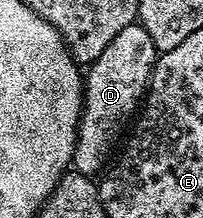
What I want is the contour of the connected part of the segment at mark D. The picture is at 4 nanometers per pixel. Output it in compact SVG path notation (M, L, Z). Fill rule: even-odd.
M133 22L121 29L121 33L117 33L117 37L113 37L113 41L105 45L101 57L97 57L86 68L83 80L83 112L79 118L79 132L75 138L74 170L95 177L108 166L129 124L140 110L147 89L151 85L156 58L153 37L149 37L142 25Z

